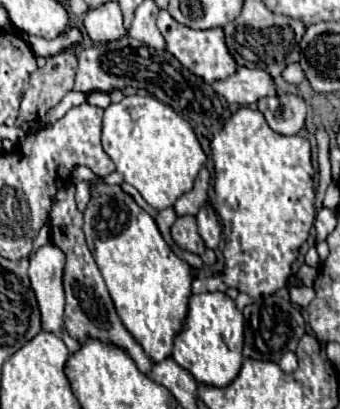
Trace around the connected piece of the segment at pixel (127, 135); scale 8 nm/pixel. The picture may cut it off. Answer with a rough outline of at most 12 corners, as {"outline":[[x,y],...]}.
{"outline":[[154,96],[104,112],[102,146],[156,210],[190,192],[206,154]]}

